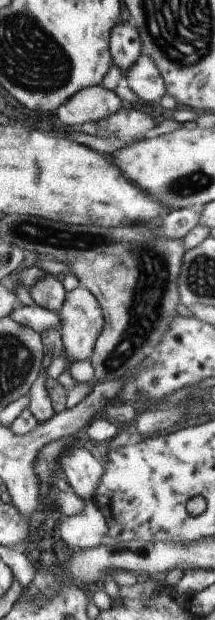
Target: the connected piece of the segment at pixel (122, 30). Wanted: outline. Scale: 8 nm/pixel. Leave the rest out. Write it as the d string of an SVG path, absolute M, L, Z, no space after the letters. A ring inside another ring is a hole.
M132 22L116 25L116 29L111 33L109 49L112 64L121 70L122 76L126 75L141 55L139 34Z

